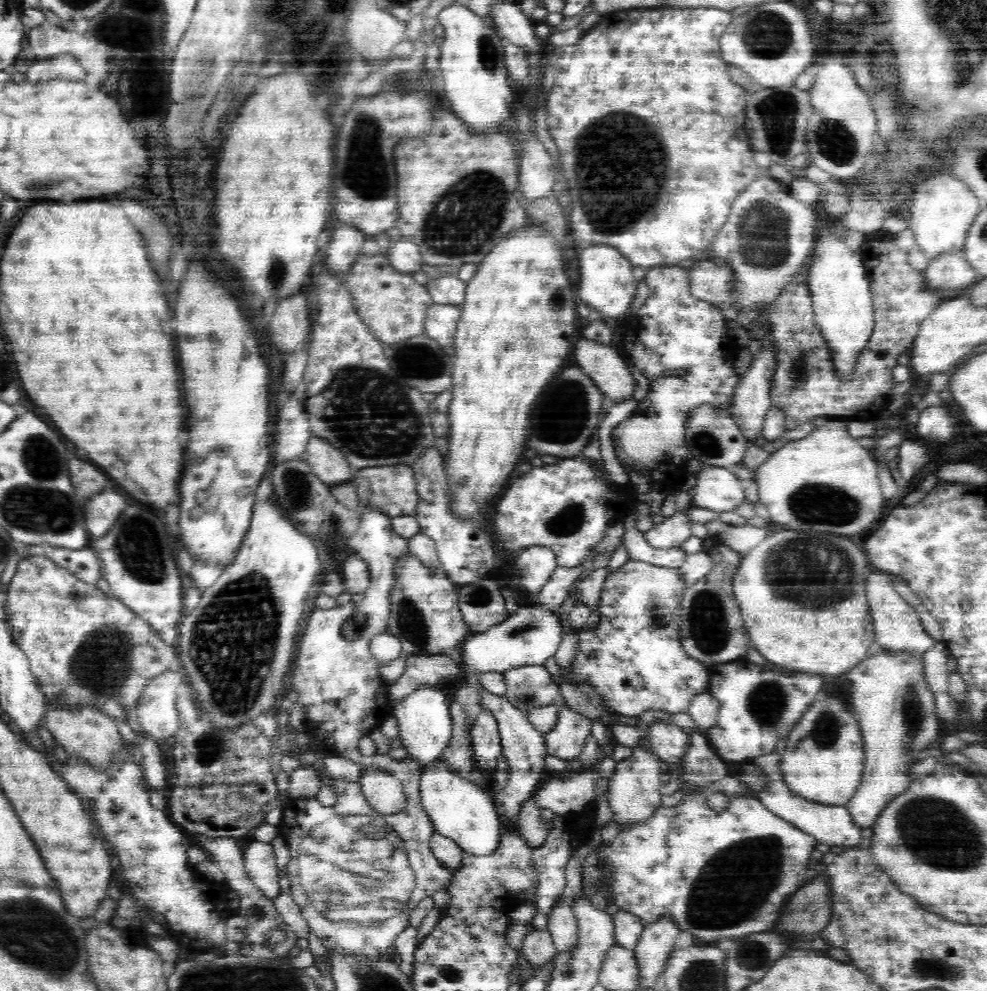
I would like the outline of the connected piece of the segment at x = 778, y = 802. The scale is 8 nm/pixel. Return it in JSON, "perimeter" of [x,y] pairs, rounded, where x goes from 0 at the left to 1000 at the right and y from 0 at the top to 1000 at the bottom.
{"perimeter":[[[779,787],[774,797],[767,800],[765,805],[774,812],[776,817],[801,829],[806,836],[825,844],[829,850],[838,852],[847,859],[868,854],[873,846],[871,841],[873,836],[869,836],[863,829],[861,820],[856,812],[843,813],[842,811],[821,809],[804,801],[793,787]]]}

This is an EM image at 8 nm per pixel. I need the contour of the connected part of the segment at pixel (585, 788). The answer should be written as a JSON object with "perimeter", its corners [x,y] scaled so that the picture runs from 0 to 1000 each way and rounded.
{"perimeter":[[[613,760],[603,773],[591,776],[576,786],[557,786],[549,789],[540,801],[540,810],[551,822],[571,822],[590,818],[603,806],[602,792],[610,784],[622,781],[625,769]]]}

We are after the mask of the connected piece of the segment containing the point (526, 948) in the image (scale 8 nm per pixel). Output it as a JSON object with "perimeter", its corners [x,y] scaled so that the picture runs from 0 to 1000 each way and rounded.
{"perimeter":[[[540,936],[530,948],[529,962],[540,977],[547,977],[553,971],[563,969],[565,958],[561,955],[555,939],[545,939]]]}

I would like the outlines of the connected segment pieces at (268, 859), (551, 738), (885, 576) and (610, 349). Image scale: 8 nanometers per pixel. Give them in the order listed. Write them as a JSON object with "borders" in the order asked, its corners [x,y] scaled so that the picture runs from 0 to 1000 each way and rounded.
{"borders":[[[[258,847],[247,858],[246,869],[248,879],[257,894],[262,896],[270,906],[278,909],[284,902],[284,888],[276,853]]],[[[567,707],[565,709],[566,719],[563,731],[557,739],[552,740],[552,752],[555,762],[561,763],[573,768],[584,767],[584,765],[591,759],[593,747],[598,742],[600,735],[600,726],[594,724],[592,719],[580,715],[578,711]]],[[[884,574],[881,581],[877,583],[877,601],[883,622],[887,647],[894,656],[904,660],[929,658],[935,661],[946,652],[946,645],[936,637],[926,614],[919,609],[906,594],[903,579]]],[[[588,343],[581,355],[586,369],[603,385],[616,408],[641,402],[645,384],[620,347]]]]}

